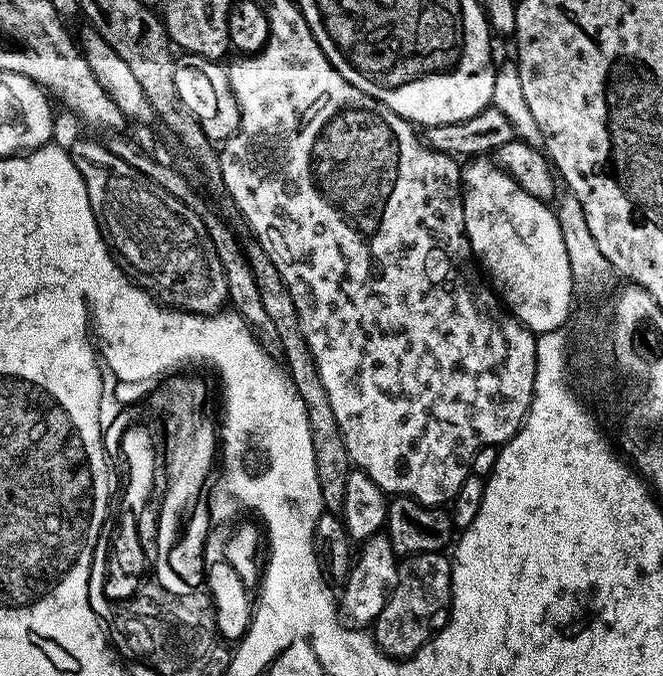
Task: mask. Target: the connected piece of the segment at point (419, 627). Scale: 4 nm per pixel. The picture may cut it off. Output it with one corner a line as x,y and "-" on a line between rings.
443,551
414,553
398,564
398,578
371,629
376,647
393,658
410,658
448,625
452,610
452,561

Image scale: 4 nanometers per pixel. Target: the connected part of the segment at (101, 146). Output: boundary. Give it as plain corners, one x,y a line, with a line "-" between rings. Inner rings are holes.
76,140
70,144
70,151
74,166
78,166
78,174
82,174
86,182
88,200
92,203
92,212
108,251
116,257
117,264
123,268
129,280
169,308
197,312
199,316
219,313
229,303
226,274
218,258
218,250
214,250
214,242
210,242
210,234
206,234
202,218
178,202
174,194
166,194
166,190
146,178
146,174
137,172
133,166
122,162
122,158
115,157
104,142

